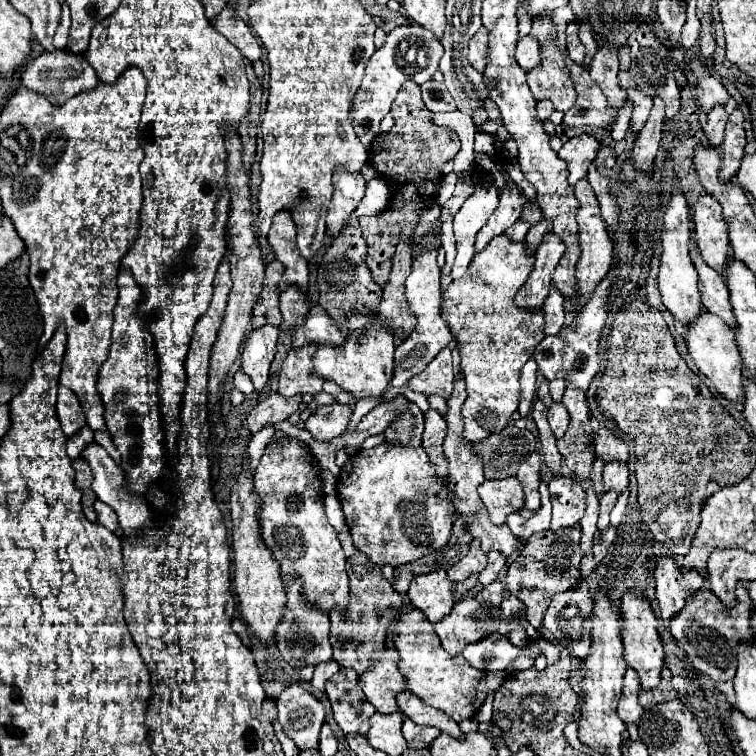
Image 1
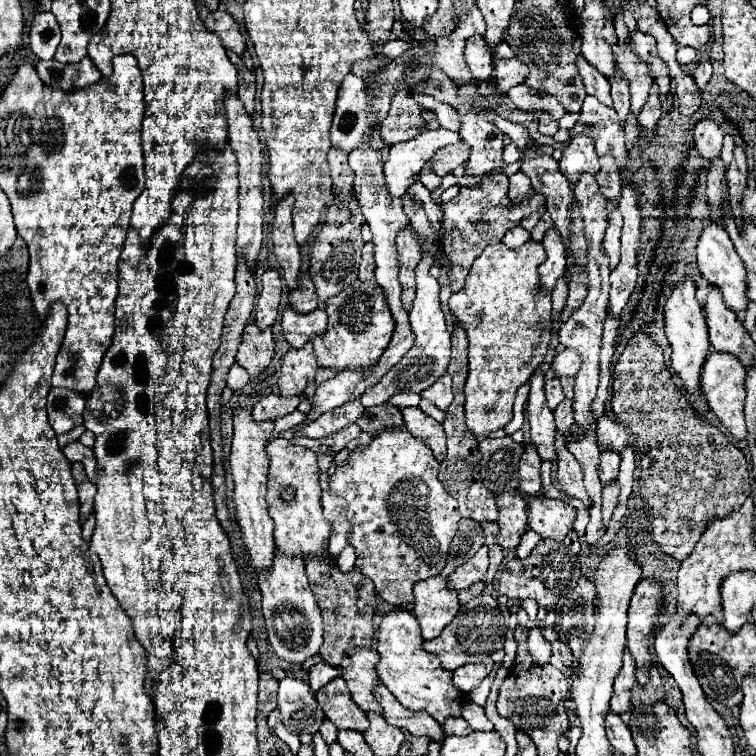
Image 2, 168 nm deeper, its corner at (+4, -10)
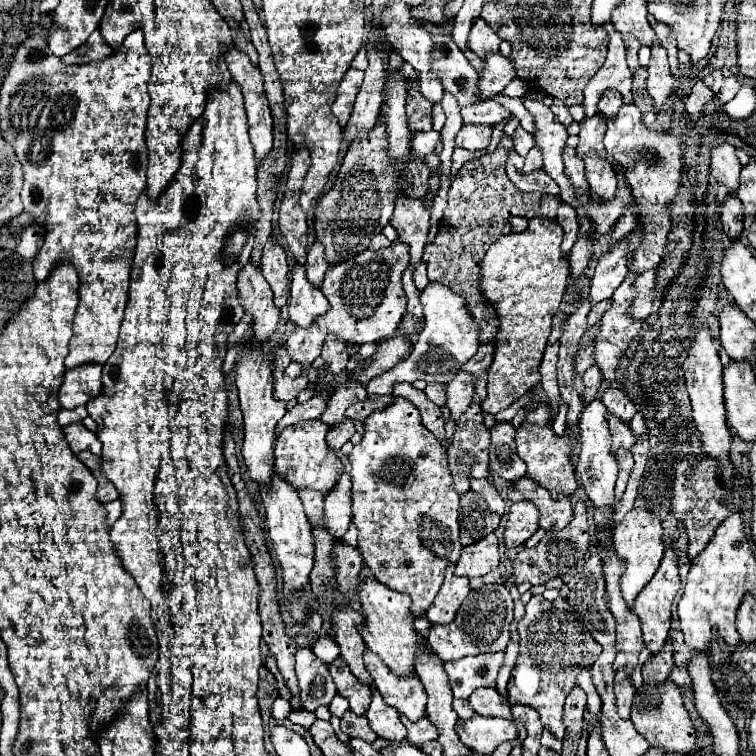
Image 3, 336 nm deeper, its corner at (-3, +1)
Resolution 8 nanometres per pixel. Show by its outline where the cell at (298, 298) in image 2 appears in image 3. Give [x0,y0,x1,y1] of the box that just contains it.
[307,240,329,286]

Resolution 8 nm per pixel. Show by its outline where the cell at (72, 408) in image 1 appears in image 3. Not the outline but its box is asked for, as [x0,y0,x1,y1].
[59,364,101,408]

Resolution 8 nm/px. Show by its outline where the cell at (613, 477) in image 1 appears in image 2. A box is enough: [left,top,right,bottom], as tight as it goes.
[598,451,620,485]

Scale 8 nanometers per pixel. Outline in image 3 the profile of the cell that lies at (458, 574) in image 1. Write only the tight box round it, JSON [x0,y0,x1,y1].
[455,534,499,578]

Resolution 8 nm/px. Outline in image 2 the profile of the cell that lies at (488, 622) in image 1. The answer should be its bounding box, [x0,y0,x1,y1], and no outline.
[424,595,510,671]

